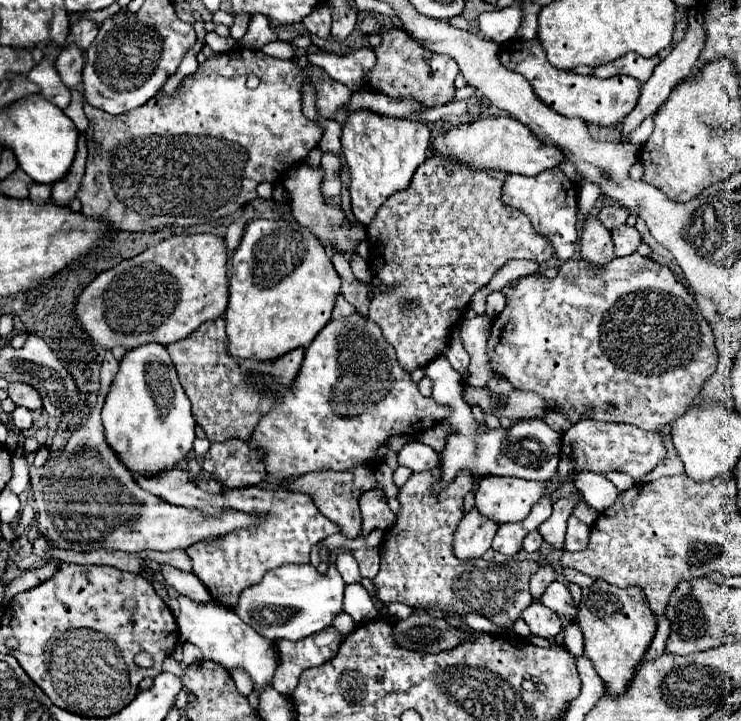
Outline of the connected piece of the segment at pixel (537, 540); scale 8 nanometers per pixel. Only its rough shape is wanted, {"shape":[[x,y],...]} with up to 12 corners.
{"shape":[[531,531],[523,541],[523,549],[533,553],[541,547],[543,537]]}

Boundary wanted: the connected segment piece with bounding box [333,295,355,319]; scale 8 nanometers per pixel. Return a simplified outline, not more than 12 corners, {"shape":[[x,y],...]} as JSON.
{"shape":[[339,295],[335,309],[333,319],[337,317],[349,317],[355,307]]}

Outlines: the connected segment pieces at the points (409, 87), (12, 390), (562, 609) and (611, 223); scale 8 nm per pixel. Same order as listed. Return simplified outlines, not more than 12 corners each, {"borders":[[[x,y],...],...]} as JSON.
{"borders":[[[381,33],[369,87],[425,107],[451,101],[451,57]],[[9,385],[15,405],[41,409],[41,397],[31,385]],[[549,585],[539,601],[557,615],[577,621],[567,585]],[[603,207],[599,219],[609,231],[625,223],[627,209]]]}

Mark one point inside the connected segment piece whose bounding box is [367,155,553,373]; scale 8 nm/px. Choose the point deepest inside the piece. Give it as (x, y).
(433, 245)

